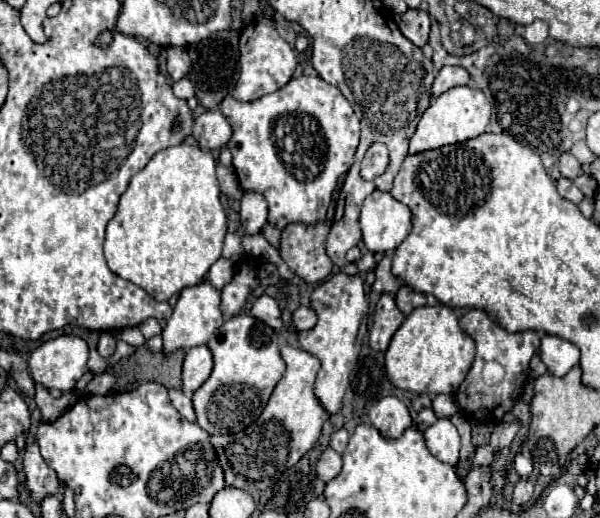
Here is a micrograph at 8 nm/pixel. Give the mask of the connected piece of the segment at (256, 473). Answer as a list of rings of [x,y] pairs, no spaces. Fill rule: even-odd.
[[[285,344],[281,356],[287,370],[275,386],[265,410],[247,430],[227,436],[211,436],[213,448],[217,450],[221,468],[225,470],[225,484],[241,490],[265,490],[277,482],[277,478],[295,466],[299,458],[313,448],[321,436],[323,422],[329,418],[319,398],[313,394],[313,384],[321,362],[299,346]]]

